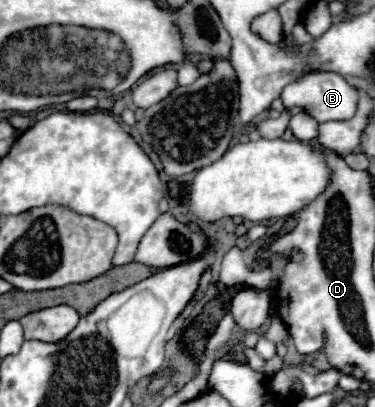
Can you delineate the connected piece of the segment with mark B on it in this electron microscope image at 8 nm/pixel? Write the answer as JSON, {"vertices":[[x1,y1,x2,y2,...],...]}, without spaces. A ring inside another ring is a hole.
{"vertices":[[309,72,307,76,291,82,283,88,281,100,285,108,301,108,309,116,313,116,317,122,329,122,329,120,351,120,357,112,359,102,359,90,351,86,341,74,337,72]]}

